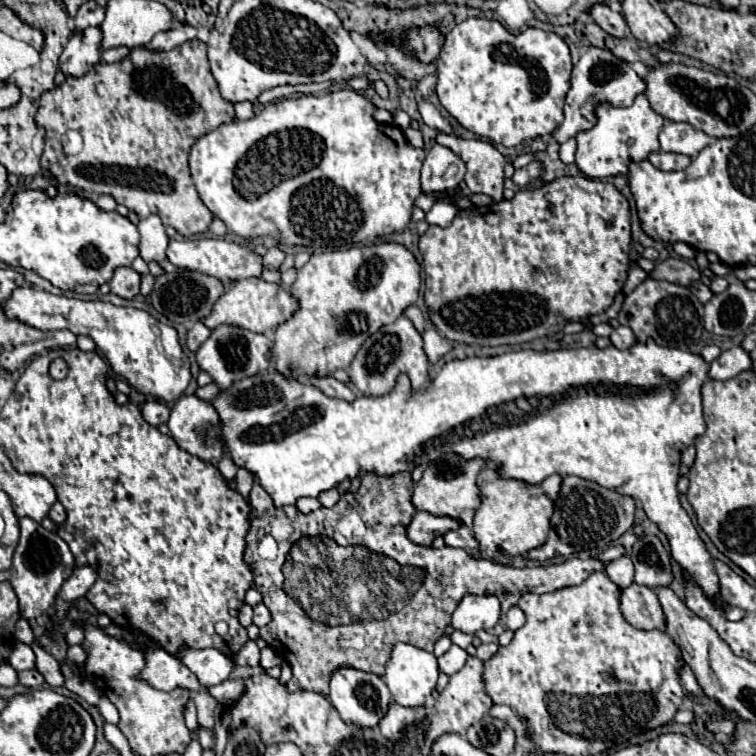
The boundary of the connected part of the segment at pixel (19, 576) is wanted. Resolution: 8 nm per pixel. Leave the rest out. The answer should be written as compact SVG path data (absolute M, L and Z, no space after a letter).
M28 517L20 519L20 541L14 551L14 563L10 567L10 583L20 599L20 613L24 619L36 619L54 605L54 599L66 577L70 577L72 567L74 557L66 541L62 541L54 531L44 529L40 523L30 521Z

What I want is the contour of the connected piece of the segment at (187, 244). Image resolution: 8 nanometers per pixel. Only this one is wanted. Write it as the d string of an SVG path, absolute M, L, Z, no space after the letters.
M182 239L182 241L170 241L168 251L166 251L168 259L172 265L180 267L180 269L188 269L188 271L198 271L204 275L212 275L216 279L222 281L224 287L230 287L232 281L240 281L240 279L248 279L248 277L262 277L262 257L256 255L252 249L226 241L226 239Z

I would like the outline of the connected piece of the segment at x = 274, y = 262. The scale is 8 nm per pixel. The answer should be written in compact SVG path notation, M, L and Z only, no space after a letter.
M280 247L268 249L268 253L264 255L264 267L270 271L278 271L280 265L284 263L284 257L286 257L286 253Z

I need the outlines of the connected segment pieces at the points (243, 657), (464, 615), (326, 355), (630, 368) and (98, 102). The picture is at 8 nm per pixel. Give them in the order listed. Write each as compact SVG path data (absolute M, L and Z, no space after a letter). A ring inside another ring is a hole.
M248 640L236 654L236 664L255 667L260 660L260 649L253 640Z
M470 595L464 597L458 609L454 611L452 627L474 635L480 629L490 631L500 621L500 615L502 615L502 607L496 595L482 595L482 597Z
M374 243L338 249L328 247L312 254L310 261L298 271L298 279L290 287L292 297L298 299L298 309L276 329L272 359L276 361L278 371L306 379L306 375L310 373L330 375L334 369L348 369L358 349L372 333L376 333L382 325L394 323L406 307L416 303L420 291L420 271L422 267L416 261L414 253L400 243ZM348 315L352 315L354 327L348 325Z
M648 339L646 343L636 343L634 347L630 347L626 351L620 351L616 347L606 347L606 349L598 349L598 347L590 347L590 349L558 349L558 351L522 349L522 351L508 351L508 353L492 355L492 357L452 359L452 361L444 363L444 367L434 377L434 381L422 391L414 391L412 385L410 385L410 379L406 375L400 375L390 393L380 395L380 397L358 395L354 401L328 397L314 385L302 383L302 381L298 381L294 377L286 377L286 375L270 369L270 371L264 373L264 377L254 375L254 377L248 377L244 381L236 381L232 387L228 387L224 391L220 389L220 393L212 401L212 405L214 405L214 409L216 409L218 417L220 417L222 445L226 449L226 453L230 455L230 459L238 467L244 467L246 471L252 473L254 481L264 487L264 491L272 497L276 507L296 505L296 501L300 497L318 497L322 491L330 491L330 489L340 487L340 483L344 479L356 479L356 477L364 477L368 473L374 473L374 475L380 475L380 477L392 477L392 475L396 475L400 471L410 473L410 471L414 471L416 465L428 465L430 461L436 461L446 453L458 453L466 461L478 459L478 457L482 461L492 461L498 467L498 475L502 479L520 479L520 481L526 481L526 483L542 483L546 477L558 473L562 477L576 475L576 477L582 477L582 479L588 479L588 481L596 481L598 485L602 485L606 489L612 489L621 495L630 495L630 497L642 501L648 519L654 521L660 527L660 531L668 537L672 559L696 581L696 585L722 611L722 615L728 621L740 621L740 619L746 617L746 611L726 603L720 597L720 581L718 581L718 573L714 569L714 559L712 559L706 543L700 539L696 527L692 525L688 513L682 509L677 489L677 482L680 477L681 451L684 447L688 447L690 443L694 443L694 439L706 431L704 419L702 419L702 405L700 405L700 401L702 401L700 389L702 389L702 383L706 379L706 373L708 373L708 363L700 355L680 351L680 349L660 347L660 345L656 345L654 339Z
M188 41L178 49L162 53L138 47L118 63L98 63L84 77L66 77L66 81L56 89L42 93L36 121L46 129L42 163L48 167L50 175L54 175L60 183L68 183L76 189L108 193L116 199L116 203L126 205L130 211L138 213L140 219L156 213L166 227L174 227L184 237L206 233L212 223L212 213L200 201L192 183L188 171L188 151L202 133L208 133L210 129L216 129L218 125L236 117L234 103L226 101L218 93L218 83L212 77L206 53L208 45L202 41ZM184 91L188 91L194 101L192 109L186 105ZM68 129L76 129L84 137L84 147L74 157L64 155L60 145L62 133ZM60 157L66 157L66 163L60 165Z

